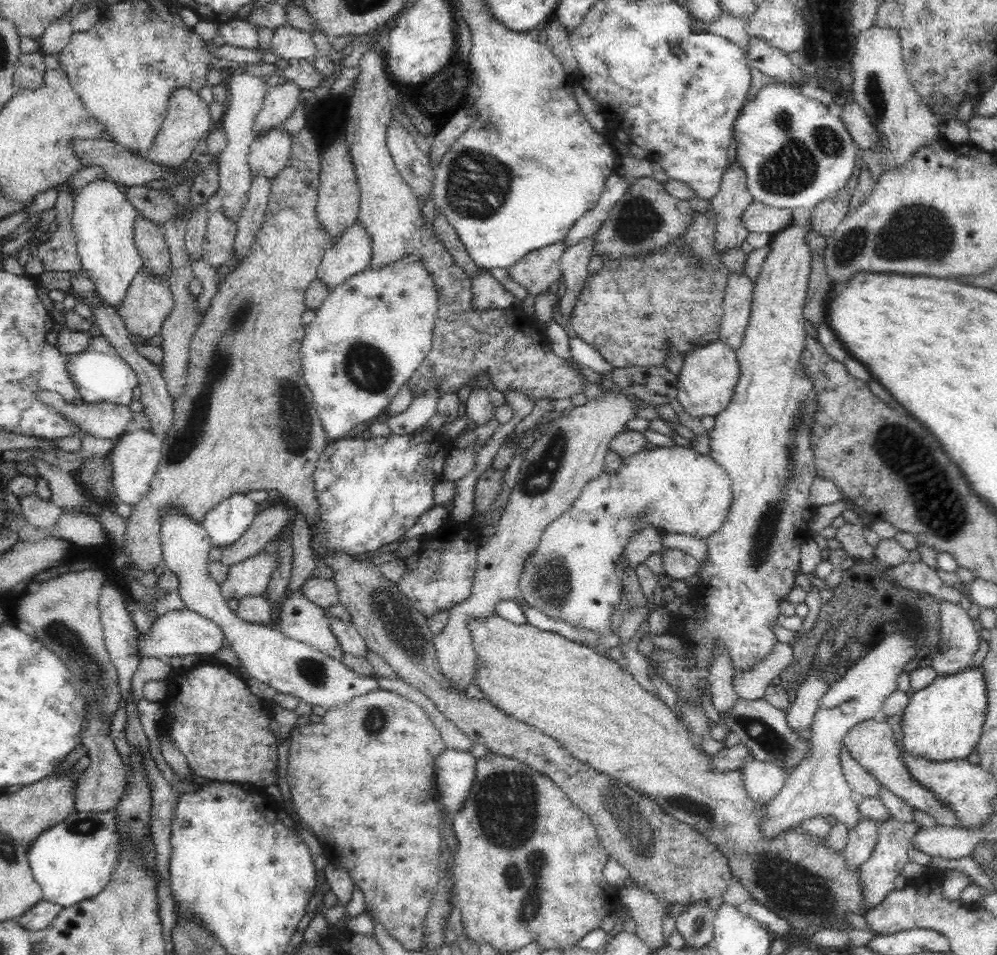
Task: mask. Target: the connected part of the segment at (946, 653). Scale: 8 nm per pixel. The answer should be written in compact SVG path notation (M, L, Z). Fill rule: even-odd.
M938 601L941 610L940 642L931 661L939 677L972 666L980 635L966 609L956 603Z

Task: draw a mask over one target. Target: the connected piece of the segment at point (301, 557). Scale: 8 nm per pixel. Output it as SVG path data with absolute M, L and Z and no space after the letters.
M297 513L290 524L290 537L292 547L292 565L288 588L285 592L288 596L292 590L298 590L310 578L317 567L315 552L311 547L310 529L306 525L306 519L302 513Z

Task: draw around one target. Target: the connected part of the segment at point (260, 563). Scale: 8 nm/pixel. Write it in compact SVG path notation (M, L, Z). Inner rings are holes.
M262 551L243 562L229 568L226 580L221 584L221 591L229 598L244 598L253 594L264 595L272 572L278 570L277 553L268 554Z

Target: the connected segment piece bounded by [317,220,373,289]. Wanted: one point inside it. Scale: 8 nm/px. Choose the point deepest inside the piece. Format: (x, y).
(351, 252)

